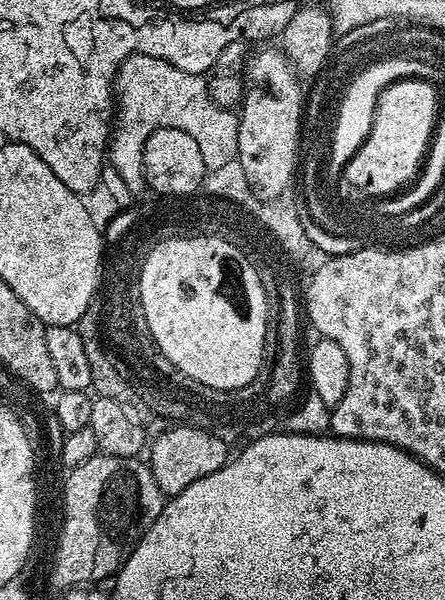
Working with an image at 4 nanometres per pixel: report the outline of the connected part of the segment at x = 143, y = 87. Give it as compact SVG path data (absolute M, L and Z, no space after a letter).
M131 54L123 60L116 79L116 106L116 125L108 143L108 162L114 165L119 180L134 194L144 190L142 149L148 136L160 128L180 128L180 132L188 132L188 136L192 136L192 140L200 144L203 154L208 156L212 156L210 152L232 152L232 148L238 145L238 114L227 107L217 106L210 95L207 79L201 74L184 72L156 56Z

